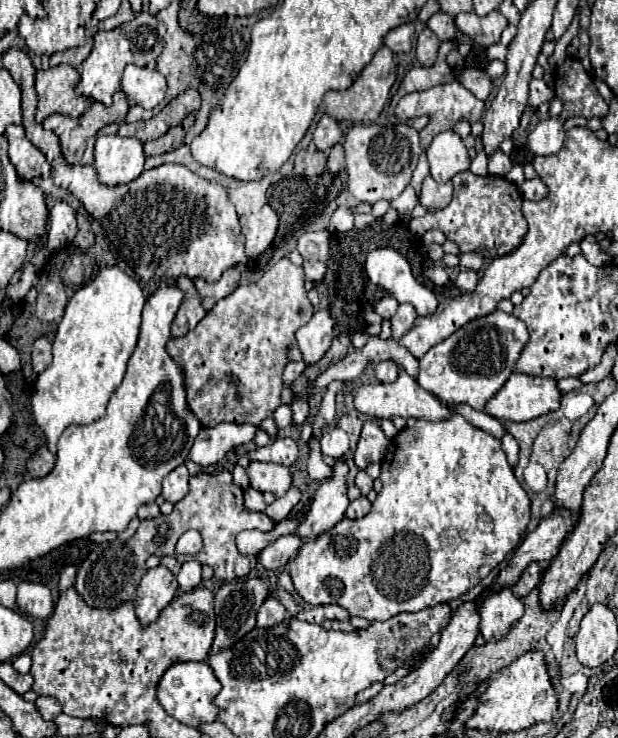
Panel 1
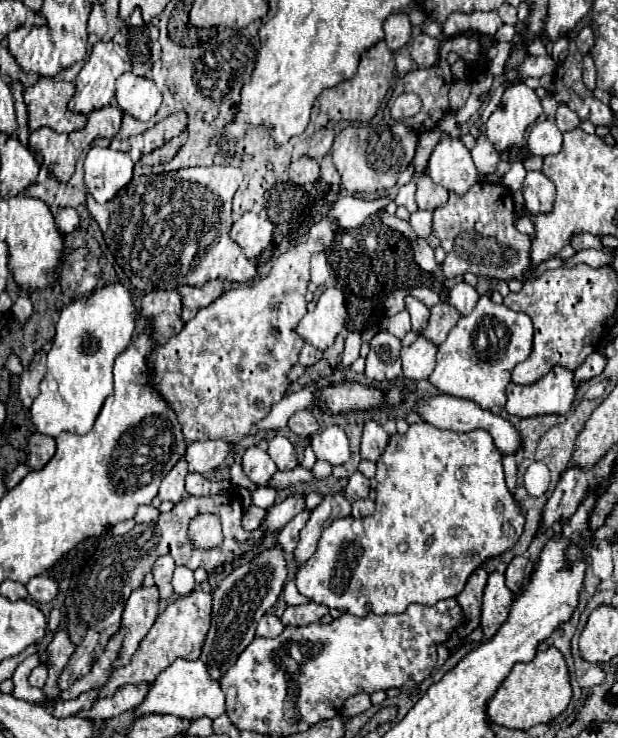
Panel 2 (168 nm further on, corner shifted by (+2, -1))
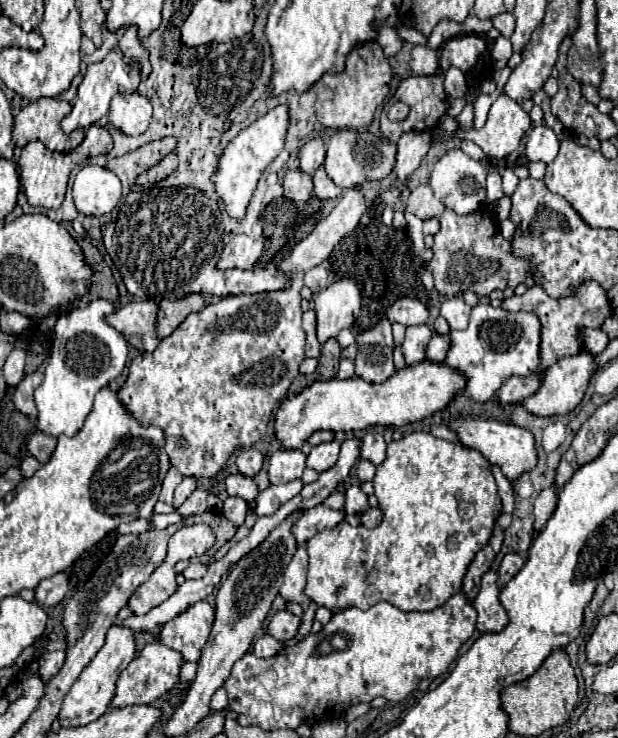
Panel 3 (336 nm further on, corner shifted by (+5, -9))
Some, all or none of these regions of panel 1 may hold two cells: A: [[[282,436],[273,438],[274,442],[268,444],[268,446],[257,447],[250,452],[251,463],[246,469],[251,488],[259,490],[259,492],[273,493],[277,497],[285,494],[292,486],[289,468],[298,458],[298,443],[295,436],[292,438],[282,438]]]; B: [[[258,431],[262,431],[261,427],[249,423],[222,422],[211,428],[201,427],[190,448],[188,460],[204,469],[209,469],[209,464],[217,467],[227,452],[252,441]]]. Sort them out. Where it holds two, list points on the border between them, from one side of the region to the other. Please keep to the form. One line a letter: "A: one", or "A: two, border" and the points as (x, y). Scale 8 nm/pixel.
A: two, border (251, 461), (253, 459), (272, 461), (274, 463), (281, 463), (288, 468)
B: one

